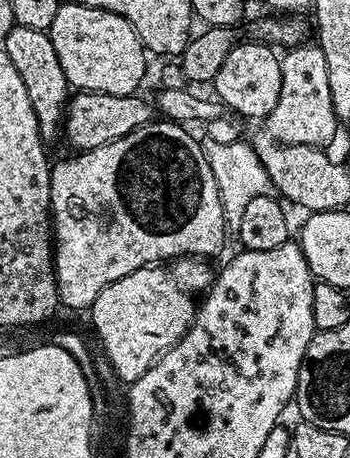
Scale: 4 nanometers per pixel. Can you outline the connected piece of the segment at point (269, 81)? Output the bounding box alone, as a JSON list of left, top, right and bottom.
[213,39,281,119]

